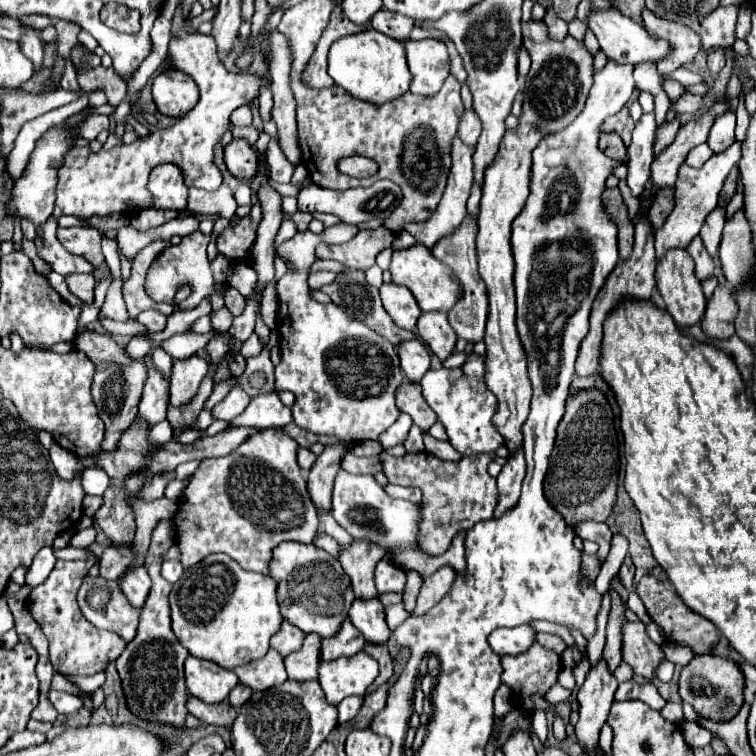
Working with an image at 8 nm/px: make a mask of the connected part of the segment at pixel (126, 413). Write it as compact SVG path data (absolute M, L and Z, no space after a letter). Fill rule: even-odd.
M143 359L133 361L129 367L119 369L117 373L113 373L111 369L95 373L91 395L93 395L93 401L97 405L99 417L105 423L105 437L101 441L103 449L113 451L115 445L117 445L117 441L119 441L119 437L121 437L121 433L133 423L133 419L137 415L137 405L139 405L145 381L147 381L147 365L145 365Z

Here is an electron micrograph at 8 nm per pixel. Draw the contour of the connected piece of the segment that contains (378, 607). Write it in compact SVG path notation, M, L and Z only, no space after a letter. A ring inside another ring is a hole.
M379 599L353 601L349 609L349 619L371 645L385 645L391 635L389 627L385 625L385 613Z

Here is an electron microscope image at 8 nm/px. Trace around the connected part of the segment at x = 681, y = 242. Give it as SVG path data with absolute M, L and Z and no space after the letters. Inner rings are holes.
M735 141L729 149L715 153L705 165L701 167L689 167L687 163L681 165L675 181L675 209L667 217L665 225L655 231L655 251L657 261L667 253L667 249L685 249L699 233L705 217L717 207L717 197L723 187L725 177L729 175L731 167L741 159L741 143Z

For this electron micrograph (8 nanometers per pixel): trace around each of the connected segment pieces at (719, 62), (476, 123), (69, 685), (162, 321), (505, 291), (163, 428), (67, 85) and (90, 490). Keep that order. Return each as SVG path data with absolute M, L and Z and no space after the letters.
M715 49L707 55L707 65L709 65L709 71L711 73L719 73L725 65L725 53L721 49Z
M465 111L463 117L461 117L461 123L459 123L459 139L465 145L475 147L477 141L479 141L479 135L481 135L481 121L479 121L477 113Z
M55 673L51 680L51 690L55 691L64 691L67 693L71 693L71 695L83 695L83 691L73 683L73 681L69 681L64 675L61 673Z
M153 309L143 311L143 313L137 317L137 321L139 321L141 325L145 325L149 333L159 333L159 331L163 331L165 325L167 325L167 317L161 315L161 313L157 313L157 311L153 311Z
M523 23L523 45L531 55L531 71L527 75L525 91L523 91L523 115L519 117L517 131L507 131L501 149L493 161L493 165L485 173L483 181L483 197L481 197L481 213L477 219L477 257L479 257L479 275L485 281L487 297L489 297L489 317L487 317L487 329L485 329L485 345L487 345L487 359L485 359L485 383L497 397L497 413L493 415L493 425L499 431L499 435L505 441L505 447L509 449L509 457L515 455L523 447L523 423L529 417L529 403L531 403L531 385L529 385L529 371L527 371L527 357L517 333L515 323L515 289L513 289L513 255L509 245L509 233L513 217L521 211L521 205L525 205L525 197L529 195L529 165L531 165L531 151L537 147L537 143L553 133L561 131L565 125L569 125L585 107L585 99L589 95L589 89L593 85L593 57L585 49L583 43L575 41L571 35L563 41L553 41L547 35L545 23Z
M167 419L161 421L159 425L155 425L155 427L149 431L149 443L151 443L151 447L155 447L155 449L159 449L163 443L169 443L171 437L173 437L173 429L171 429L171 425L169 425Z
M67 58L65 61L66 61L65 71L63 73L60 85L65 90L79 91L80 86L77 81L77 75L75 73L75 70L73 69L71 59Z
M100 468L85 469L81 485L87 495L103 495L111 487L111 477Z

